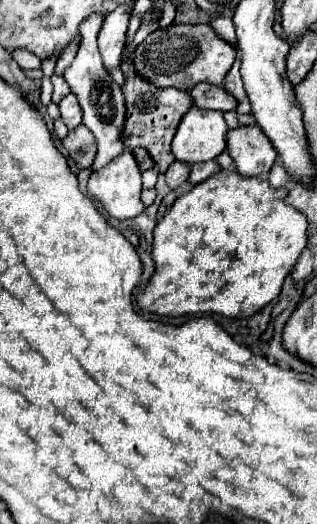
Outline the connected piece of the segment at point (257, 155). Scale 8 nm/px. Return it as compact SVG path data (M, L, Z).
M260 126L228 130L228 152L242 176L260 176L276 164L276 150Z

